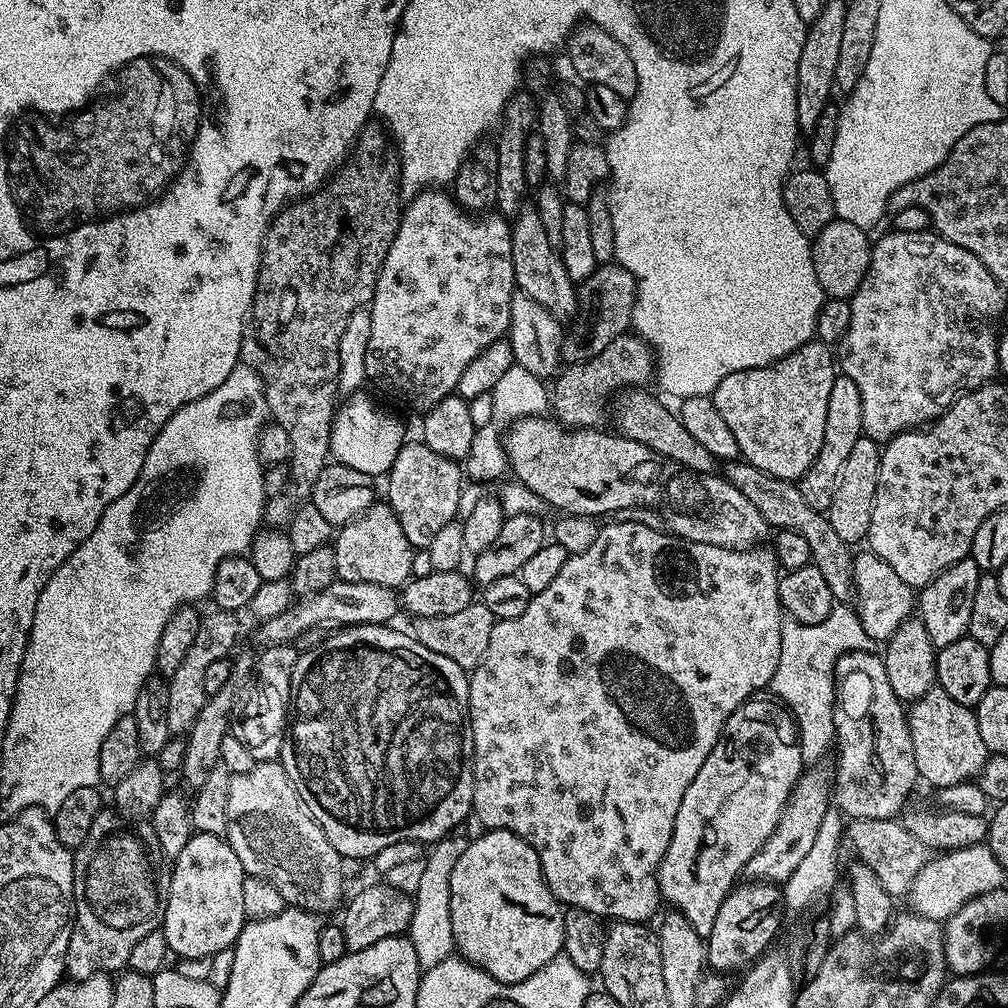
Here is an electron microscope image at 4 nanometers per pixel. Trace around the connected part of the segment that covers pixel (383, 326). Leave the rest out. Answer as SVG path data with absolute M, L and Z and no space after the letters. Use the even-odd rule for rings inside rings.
M425 190L411 197L403 205L400 214L400 225L394 234L394 242L390 242L390 250L382 262L382 270L378 274L376 289L370 301L370 340L362 349L364 355L364 372L368 380L388 400L401 404L404 408L413 408L417 414L423 414L438 406L442 398L453 395L458 386L458 378L462 378L462 370L482 354L496 340L505 339L510 326L510 302L512 293L517 291L512 265L512 230L509 221L499 214L484 214L473 218L465 212L455 199L444 190Z

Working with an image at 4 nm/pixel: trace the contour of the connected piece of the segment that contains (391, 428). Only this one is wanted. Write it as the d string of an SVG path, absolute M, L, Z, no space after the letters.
M356 392L348 401L341 403L332 417L330 430L330 456L342 466L350 466L350 470L362 470L362 474L373 478L387 477L388 471L394 466L394 458L398 458L398 450L406 443L404 424L396 416L391 416L384 408L379 408L364 392Z

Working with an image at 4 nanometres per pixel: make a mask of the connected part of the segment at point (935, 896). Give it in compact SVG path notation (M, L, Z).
M987 843L975 844L969 848L933 855L922 866L922 870L918 870L906 900L907 903L912 903L909 904L911 911L917 912L919 916L944 922L952 913L966 906L966 902L1001 887L1004 880L1006 874L998 858L994 858L994 854L988 849Z

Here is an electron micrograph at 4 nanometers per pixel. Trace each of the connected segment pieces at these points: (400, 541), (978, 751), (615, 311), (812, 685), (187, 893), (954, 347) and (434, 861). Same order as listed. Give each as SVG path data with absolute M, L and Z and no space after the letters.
M386 502L371 504L362 515L343 525L335 533L336 575L346 583L373 583L399 589L412 576L413 547L402 534L394 510Z
M933 686L920 700L911 701L908 713L910 742L914 742L916 774L921 781L933 784L933 789L966 783L979 776L984 761L990 753L982 734L978 734L978 722L973 709L954 702L946 690Z
M615 262L597 266L590 278L579 281L576 294L579 319L571 325L572 333L563 337L560 345L561 361L565 365L581 364L594 358L594 354L602 354L602 350L606 350L614 338L625 335L631 329L635 301L636 279L630 270Z
M845 603L833 605L830 614L820 623L804 624L793 620L783 623L782 647L778 660L778 668L771 679L769 689L775 697L784 704L796 723L796 732L799 734L799 746L802 750L803 762L807 767L819 765L826 752L835 743L836 727L833 724L833 706L836 702L835 669L839 656L852 652L873 652L876 641L870 638L855 611Z
M196 832L171 866L168 901L164 900L162 904L162 931L169 953L181 960L198 959L214 957L222 950L232 948L246 923L242 906L242 882L246 873L227 839Z
M888 230L880 241L877 239L873 243L866 278L862 278L858 290L848 300L850 330L846 330L846 334L840 339L838 345L839 371L846 378L850 378L850 382L858 386L858 394L862 394L862 426L865 436L877 442L887 442L893 440L899 432L911 432L913 428L927 426L937 420L954 403L957 396L981 388L983 384L989 383L995 377L992 375L997 375L1000 367L1000 349L996 323L999 322L1000 311L1004 308L1004 292L1006 292L1005 285L999 284L994 274L990 274L990 270L986 270L986 266L982 266L982 262L978 262L978 258L974 258L970 250L962 246L954 246L954 242L937 236L935 231L910 234Z
M460 835L443 836L427 849L428 856L423 857L424 877L414 894L414 914L406 933L414 946L414 954L417 955L421 969L438 966L438 962L453 955L456 946L454 926L450 926L450 874L470 842L469 837Z

